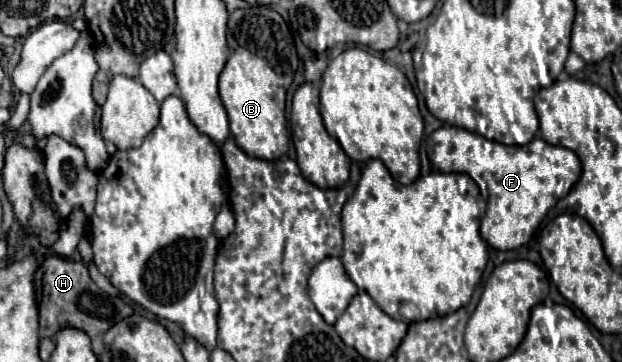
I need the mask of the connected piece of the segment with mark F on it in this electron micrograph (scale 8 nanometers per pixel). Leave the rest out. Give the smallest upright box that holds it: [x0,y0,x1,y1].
[426,125,582,251]

